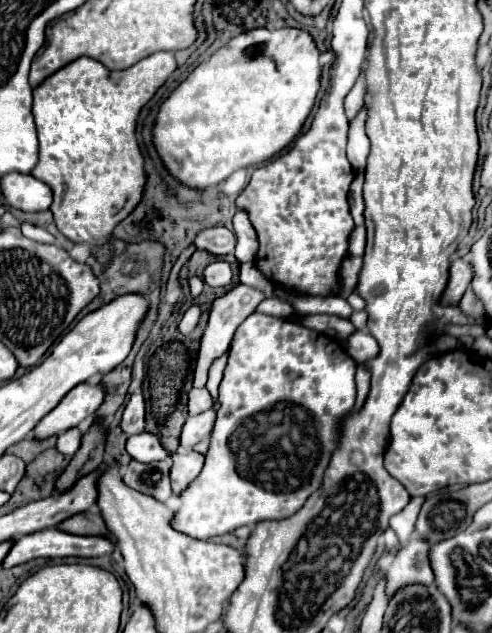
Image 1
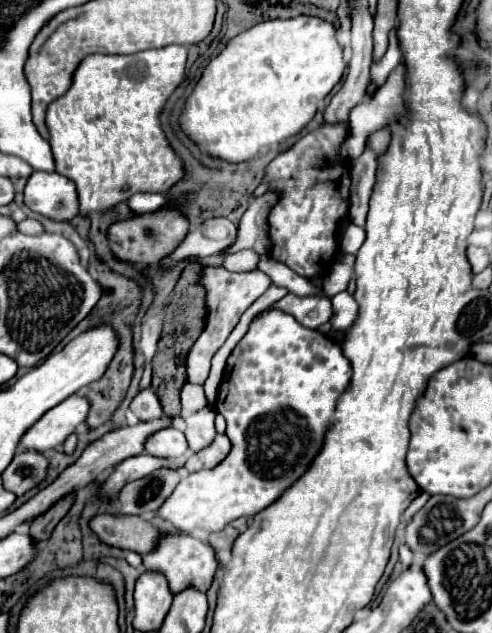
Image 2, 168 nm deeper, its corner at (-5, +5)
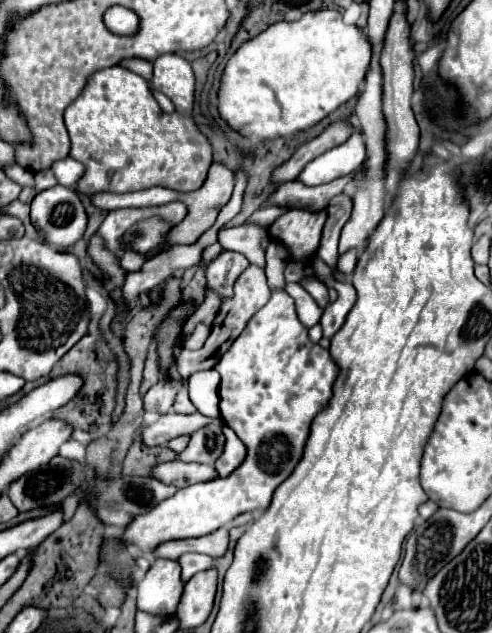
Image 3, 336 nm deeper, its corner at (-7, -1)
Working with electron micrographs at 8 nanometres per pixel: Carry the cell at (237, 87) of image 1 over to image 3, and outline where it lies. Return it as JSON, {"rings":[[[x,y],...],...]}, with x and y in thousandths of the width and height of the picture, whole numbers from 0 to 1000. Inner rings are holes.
{"rings":[[[683,14],[626,17],[606,33],[569,33],[549,39],[524,58],[500,65],[463,96],[443,147],[447,182],[496,216],[557,220],[593,213],[642,197],[695,163],[728,150],[756,93],[756,68],[724,39],[703,39]]]}

